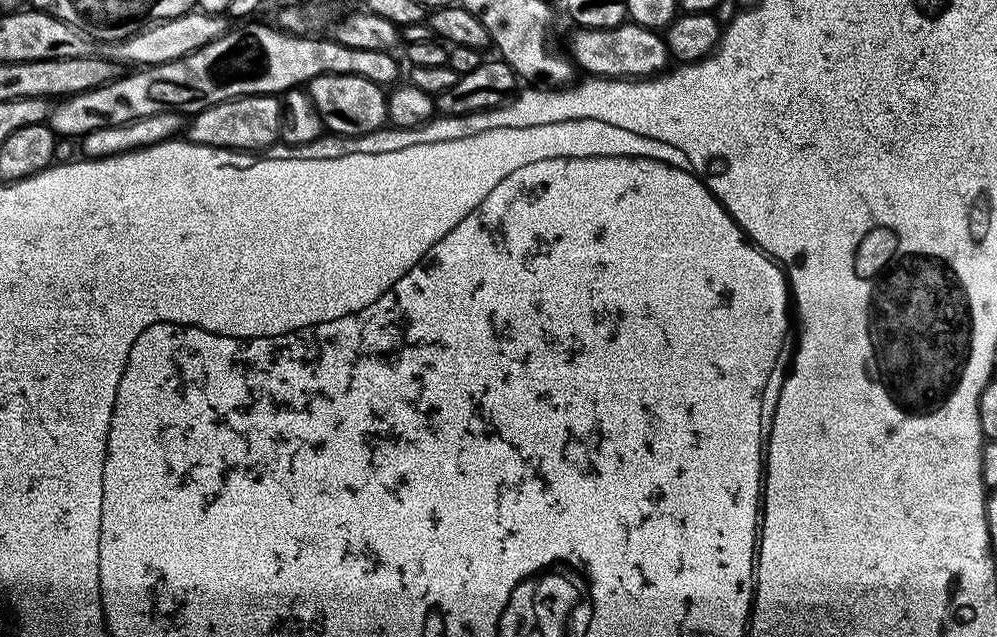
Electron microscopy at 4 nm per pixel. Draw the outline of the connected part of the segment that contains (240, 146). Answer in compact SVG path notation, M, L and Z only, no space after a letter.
M275 95L246 96L237 100L228 100L226 103L218 103L195 113L191 124L189 121L186 134L189 141L194 144L226 148L232 151L262 152L279 141L280 108L281 101Z

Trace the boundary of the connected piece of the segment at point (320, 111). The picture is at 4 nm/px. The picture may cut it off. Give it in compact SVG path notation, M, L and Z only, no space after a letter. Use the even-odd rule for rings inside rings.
M346 74L315 76L308 81L306 93L311 100L313 110L320 118L320 123L329 133L337 137L367 136L370 132L381 131L389 123L385 89L364 76Z

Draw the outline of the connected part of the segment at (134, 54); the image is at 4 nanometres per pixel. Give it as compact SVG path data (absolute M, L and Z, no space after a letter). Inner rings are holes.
M193 10L178 18L170 18L160 21L158 24L141 27L139 32L124 40L101 43L98 52L105 60L111 60L121 66L127 66L127 64L132 64L128 66L165 64L171 60L182 58L188 52L198 50L202 46L214 42L219 36L223 36L230 28L230 24L227 22L229 23L223 15Z

